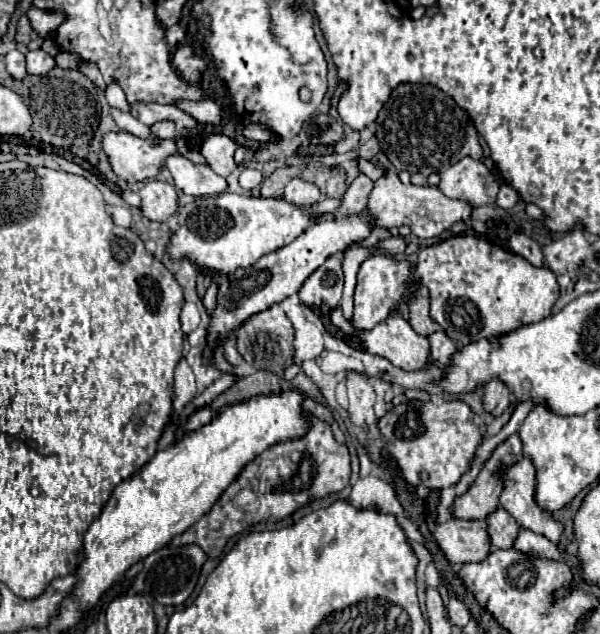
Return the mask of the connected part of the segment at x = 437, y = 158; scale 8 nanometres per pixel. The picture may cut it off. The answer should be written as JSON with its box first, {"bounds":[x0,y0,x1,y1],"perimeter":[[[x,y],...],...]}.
{"bounds":[376,84,482,176],"perimeter":[[[400,84],[394,88],[390,100],[378,114],[376,126],[378,144],[396,170],[430,176],[434,172],[442,174],[448,166],[456,164],[456,160],[462,160],[464,156],[472,156],[476,160],[482,158],[482,148],[474,124],[452,98],[434,86]]]}

